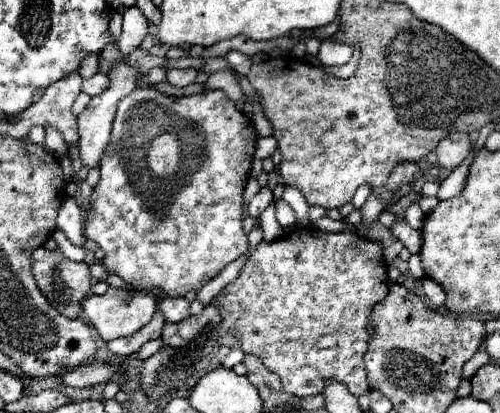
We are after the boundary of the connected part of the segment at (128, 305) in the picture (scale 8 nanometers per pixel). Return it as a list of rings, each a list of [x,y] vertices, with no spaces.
[[[109,287],[105,295],[89,295],[83,303],[85,315],[89,317],[89,321],[93,323],[93,327],[97,329],[97,333],[103,341],[111,341],[117,337],[129,337],[129,335],[137,333],[141,327],[145,327],[151,321],[155,309],[157,309],[155,295],[135,293],[135,291],[117,289],[117,287]]]

